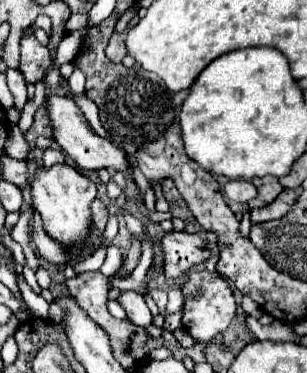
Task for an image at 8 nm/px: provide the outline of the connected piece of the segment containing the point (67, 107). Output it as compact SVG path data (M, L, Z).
M48 96L46 100L46 106L48 106L48 114L50 114L50 120L52 120L52 126L54 126L54 140L58 142L58 146L66 152L66 156L70 156L78 168L82 170L96 170L96 168L112 168L116 172L124 172L126 174L126 196L128 198L134 198L138 194L136 190L136 184L132 180L132 170L130 170L130 164L126 160L126 154L116 148L114 144L110 144L108 140L100 138L88 124L88 120L84 118L82 110L76 106L76 102L72 98L62 98L62 96Z

